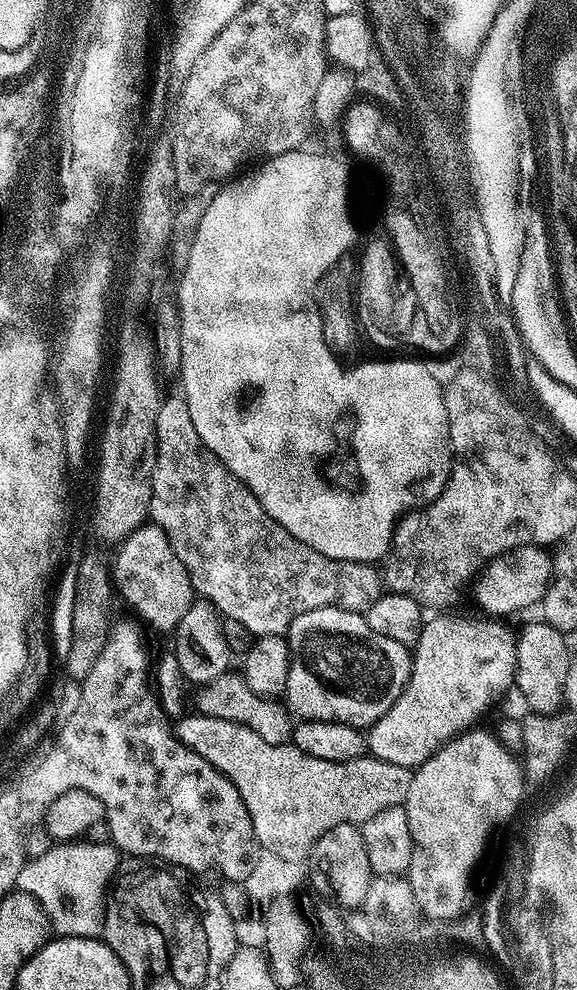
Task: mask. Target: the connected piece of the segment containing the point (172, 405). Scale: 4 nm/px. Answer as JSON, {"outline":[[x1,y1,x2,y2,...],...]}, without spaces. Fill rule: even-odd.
{"outline":[[183,394,165,395,160,402,156,419,156,461,152,471,152,497,148,515,151,523,164,531,170,546,174,546,174,554,178,554,178,562,182,562,182,566,186,566,186,574,192,583,193,593,201,600,210,601,223,619,242,622,242,625,246,626,247,630,252,632,253,637,256,638,284,636,292,624,293,618,298,614,306,614,310,610,329,606,344,608,344,592,382,592,382,572,381,569,380,572,376,569,379,567,375,563,363,560,335,560,326,554,318,554,318,550,306,546,306,542,298,542,298,538,294,538,294,534,290,534,290,530,286,530,286,526,274,522,274,518,270,518,270,514,266,514,260,499,204,445,202,438,198,438,198,430,194,430,194,421,190,418,190,406]]}

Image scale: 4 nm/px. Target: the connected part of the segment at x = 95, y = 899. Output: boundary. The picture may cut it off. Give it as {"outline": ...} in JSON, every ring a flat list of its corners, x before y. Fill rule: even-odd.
{"outline":[[57,843,42,857,29,859,27,863,32,872,23,868,16,879,16,888,30,894,43,906,51,931,57,937,96,938,104,931,104,894,122,863,122,856,111,843,84,843]]}

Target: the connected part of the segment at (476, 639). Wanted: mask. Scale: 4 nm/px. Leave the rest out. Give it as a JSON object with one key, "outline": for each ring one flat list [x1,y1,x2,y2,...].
{"outline":[[436,614,436,616,427,621,424,627,420,629,420,637,418,642,414,645,414,655,412,656,412,673,408,679,408,684,402,690,402,694,394,702,394,706,390,706,390,710,386,710,386,714,382,714,382,718,378,718,376,723,367,729,366,739,368,742,368,752,375,756,376,759,382,762,390,762,398,766,406,766,410,769,417,769,420,765,433,756,438,749,449,744,451,740,455,740,461,732,467,732,477,723,476,720,488,707,492,704,492,699,495,696,503,694,507,688,513,687,516,678,516,636,507,628,507,623,501,622,496,618,486,618,484,622,476,623,470,620,463,620,460,616,440,616,444,614]]}

